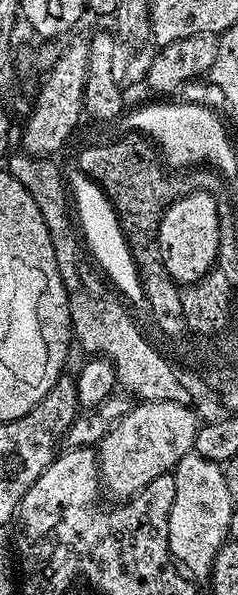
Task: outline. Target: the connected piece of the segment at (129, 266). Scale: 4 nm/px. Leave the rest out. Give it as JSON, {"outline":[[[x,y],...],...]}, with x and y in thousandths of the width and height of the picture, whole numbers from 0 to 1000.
{"outline":[[[324,277],[277,282],[273,299],[290,309],[294,333],[307,336],[307,355],[324,363],[324,382],[340,390],[340,402],[361,420],[366,415],[382,420],[387,432],[378,430],[378,434],[391,437],[395,447],[429,457],[445,474],[471,484],[483,481],[521,496],[513,501],[555,518],[567,514],[597,526],[613,524],[622,513],[584,471],[580,449],[563,442],[559,425],[525,405],[525,392],[492,371],[492,358],[475,351],[475,345],[450,336],[433,319]]]}

